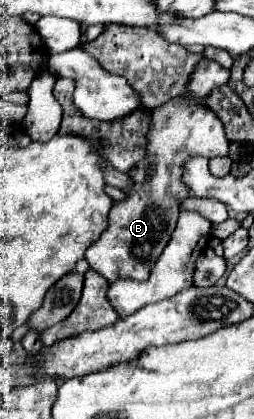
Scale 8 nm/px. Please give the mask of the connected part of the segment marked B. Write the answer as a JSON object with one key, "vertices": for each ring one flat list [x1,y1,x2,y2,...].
{"vertices":[[170,100,150,110,146,158,138,162,134,172,130,172,132,184,124,188,126,198,112,204,108,228,102,232,98,242,86,250,90,268,100,272,108,282,116,282,118,278,146,280,150,264,158,260,176,228,180,202,190,194,190,188,182,182,182,162,194,156,216,158,224,154,228,154,224,126,218,116,208,112,204,106,198,106,192,100]]}

